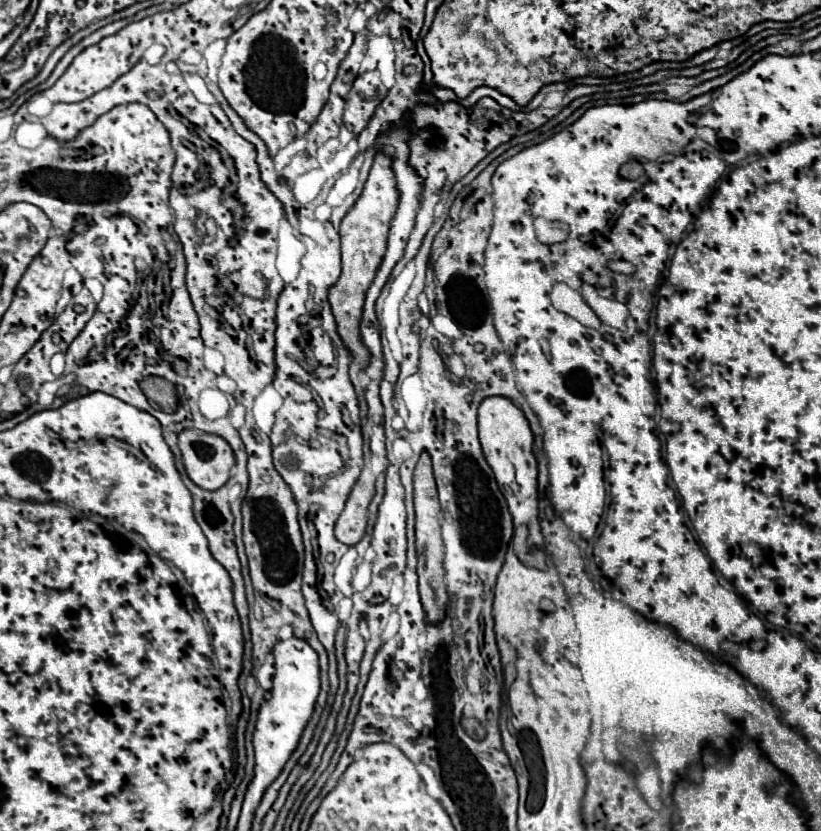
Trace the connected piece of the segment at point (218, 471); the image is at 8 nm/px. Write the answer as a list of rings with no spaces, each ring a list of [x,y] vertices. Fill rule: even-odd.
[[[183,430],[179,434],[179,450],[189,478],[199,488],[219,490],[229,480],[235,456],[231,446],[221,436]]]

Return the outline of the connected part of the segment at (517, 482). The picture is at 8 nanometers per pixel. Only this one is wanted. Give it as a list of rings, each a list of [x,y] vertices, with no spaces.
[[[489,396],[478,408],[478,434],[485,460],[493,468],[501,490],[511,490],[506,497],[515,524],[527,524],[529,542],[543,546],[539,526],[538,464],[533,454],[533,432],[525,414],[505,396]]]

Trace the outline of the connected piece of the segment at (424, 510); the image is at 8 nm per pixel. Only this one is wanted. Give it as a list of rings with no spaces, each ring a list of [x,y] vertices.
[[[423,450],[419,456],[419,462],[415,466],[413,476],[415,486],[415,536],[417,536],[417,574],[419,574],[419,594],[421,602],[425,606],[427,618],[431,622],[439,622],[445,616],[445,606],[449,602],[447,590],[445,590],[445,572],[443,572],[443,542],[441,542],[441,526],[439,526],[439,498],[437,498],[437,486],[431,470],[431,456]]]

